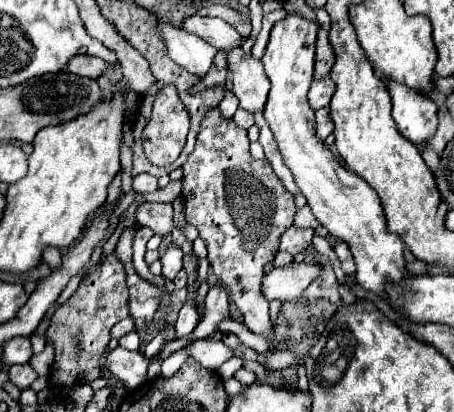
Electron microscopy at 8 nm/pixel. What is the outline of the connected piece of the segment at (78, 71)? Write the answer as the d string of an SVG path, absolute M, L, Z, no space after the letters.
M74 55L68 65L66 65L66 71L74 73L74 75L80 75L80 77L92 77L96 79L98 75L102 75L106 71L108 63L98 59L98 57L92 57L92 55Z

